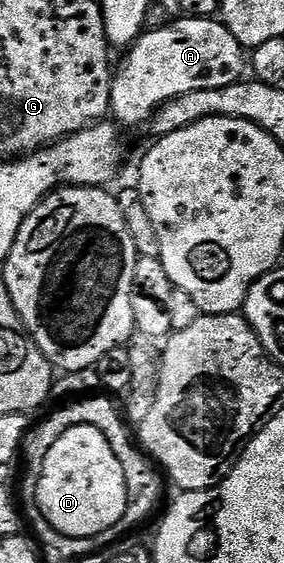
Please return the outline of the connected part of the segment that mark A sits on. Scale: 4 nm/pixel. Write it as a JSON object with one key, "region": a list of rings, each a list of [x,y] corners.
{"region":[[[188,16],[178,17],[169,24],[158,30],[146,29],[141,37],[128,47],[125,58],[125,67],[116,71],[113,79],[113,88],[109,92],[109,104],[111,114],[122,127],[137,126],[148,123],[153,117],[153,111],[165,102],[178,98],[180,94],[195,92],[196,90],[214,90],[224,88],[236,82],[242,81],[244,72],[247,70],[247,50],[231,36],[231,32],[224,22],[216,17],[212,18],[190,18]]]}

